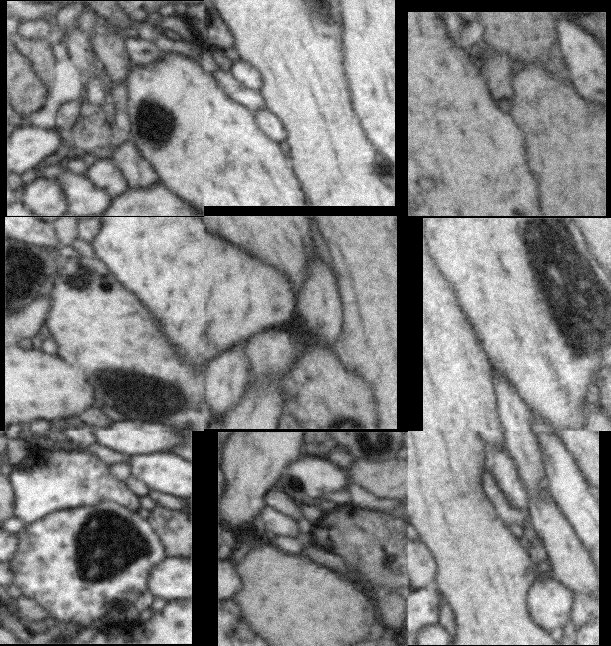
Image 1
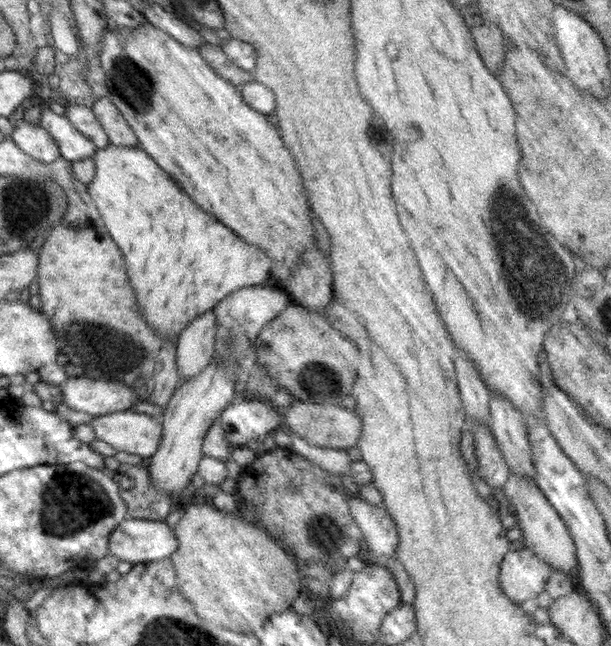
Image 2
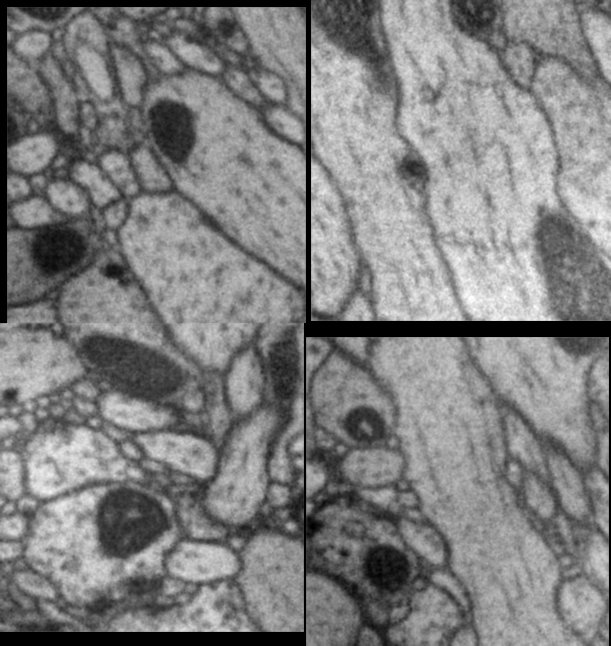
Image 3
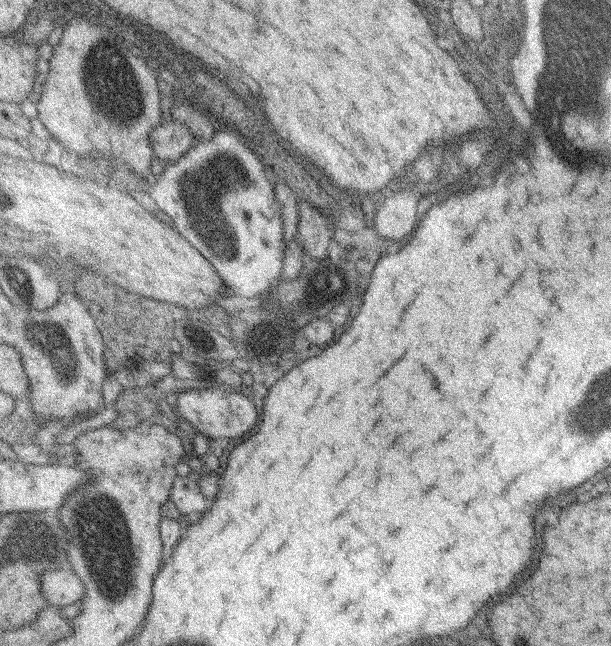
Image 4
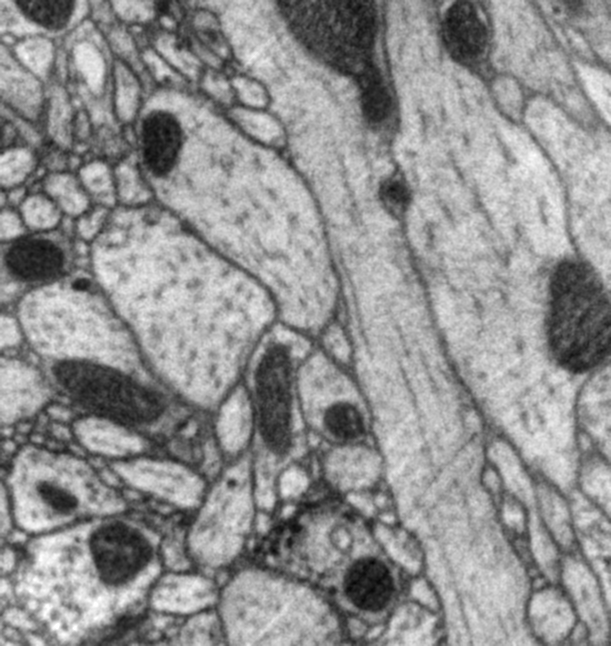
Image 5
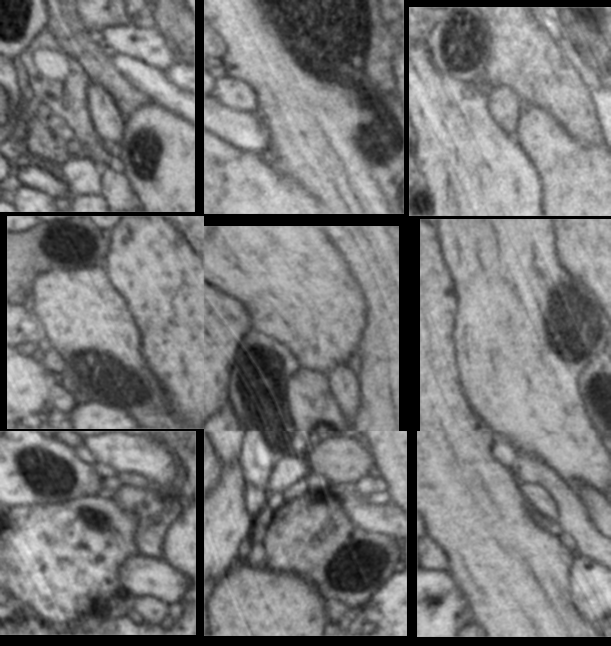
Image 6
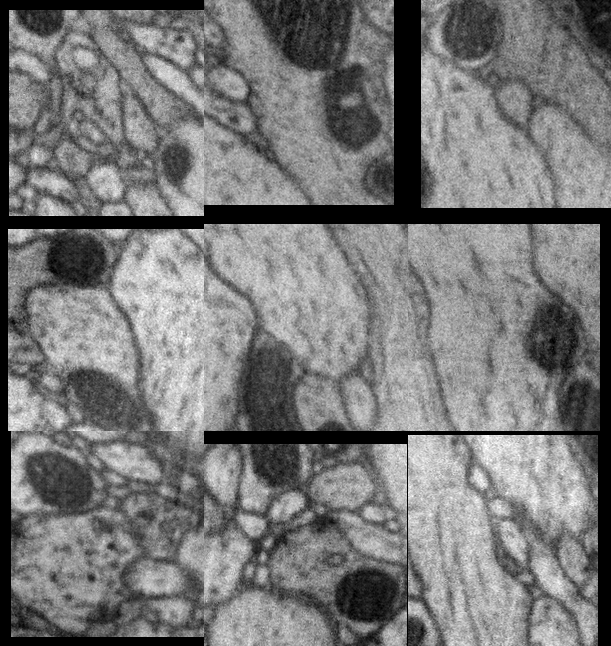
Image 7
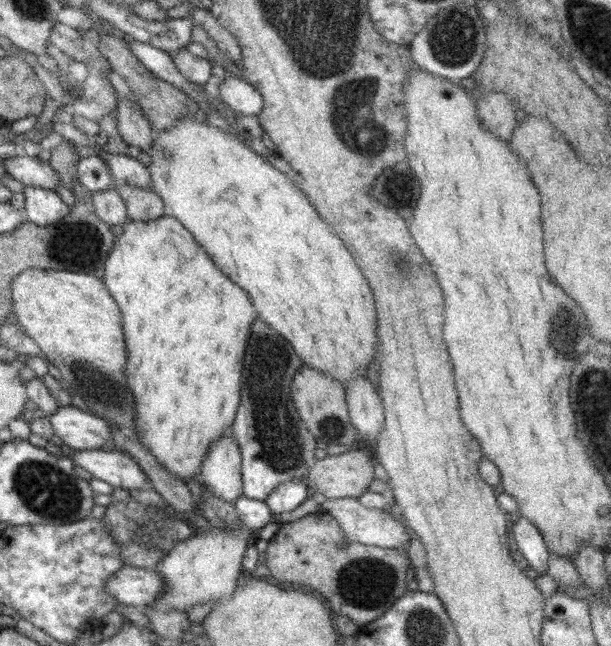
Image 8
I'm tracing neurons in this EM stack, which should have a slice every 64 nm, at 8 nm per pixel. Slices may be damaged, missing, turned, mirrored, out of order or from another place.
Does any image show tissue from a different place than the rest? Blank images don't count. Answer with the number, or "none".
4

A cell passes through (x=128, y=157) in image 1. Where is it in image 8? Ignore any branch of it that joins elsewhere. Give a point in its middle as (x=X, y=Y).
(x=145, y=205)

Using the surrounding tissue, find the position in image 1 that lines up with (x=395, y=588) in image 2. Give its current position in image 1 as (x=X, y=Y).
(x=433, y=610)

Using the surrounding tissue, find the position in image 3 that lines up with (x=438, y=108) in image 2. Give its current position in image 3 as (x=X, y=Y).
(x=474, y=136)

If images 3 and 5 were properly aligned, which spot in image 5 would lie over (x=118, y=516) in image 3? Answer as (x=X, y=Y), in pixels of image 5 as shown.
(x=110, y=551)

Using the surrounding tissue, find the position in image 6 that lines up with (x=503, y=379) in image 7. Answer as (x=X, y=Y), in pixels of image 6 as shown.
(x=522, y=368)

